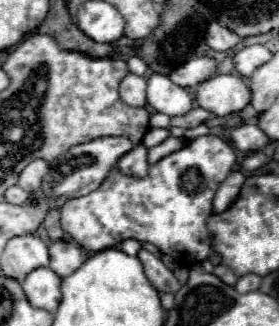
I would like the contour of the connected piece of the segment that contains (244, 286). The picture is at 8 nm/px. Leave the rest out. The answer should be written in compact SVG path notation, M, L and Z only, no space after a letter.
M250 273L250 275L244 275L244 277L240 277L234 289L236 289L238 293L250 293L250 291L258 291L260 283L262 283L262 277L258 277L258 275Z

